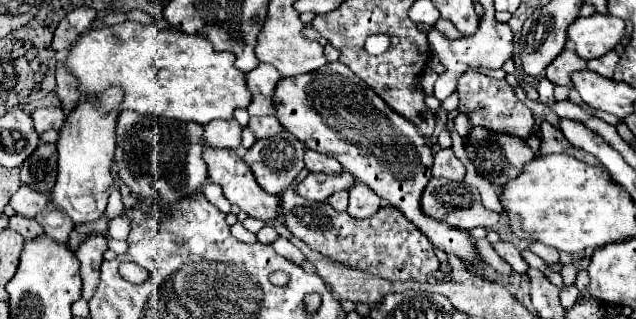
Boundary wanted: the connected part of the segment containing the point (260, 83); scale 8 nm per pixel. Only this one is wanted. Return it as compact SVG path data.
M261 63L257 69L247 73L247 89L251 93L251 105L247 107L249 115L271 115L273 113L273 87L281 79L279 71L269 65Z

